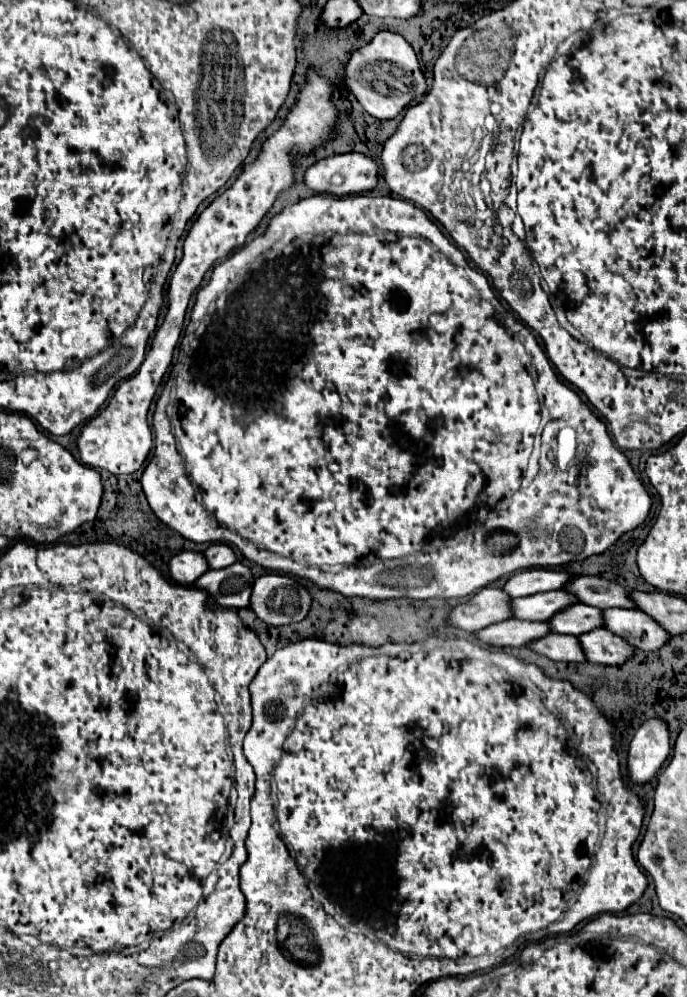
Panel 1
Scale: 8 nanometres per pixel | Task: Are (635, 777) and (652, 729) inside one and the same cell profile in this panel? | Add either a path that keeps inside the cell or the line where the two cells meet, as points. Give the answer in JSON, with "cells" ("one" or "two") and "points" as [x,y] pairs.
{"cells":"one","points":[[640,773],[663,747]]}

